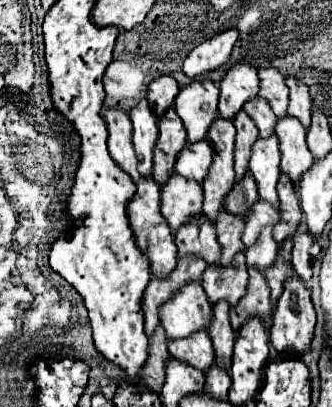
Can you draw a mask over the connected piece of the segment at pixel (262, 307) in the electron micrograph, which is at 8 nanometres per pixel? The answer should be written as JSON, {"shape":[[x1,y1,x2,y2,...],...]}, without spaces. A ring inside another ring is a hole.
{"shape":[[248,269,250,273,250,281,248,281,248,291,246,295,240,299,240,303,236,307,230,309,230,317,232,317,232,327,238,333,240,327,244,323,248,323,252,317,260,317,266,325,266,329,272,323,272,303,270,303,270,287,266,283,266,277,256,271,256,269]]}

